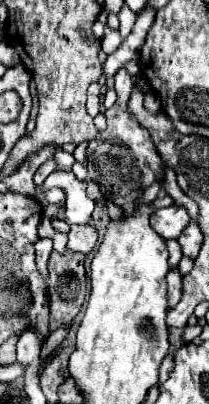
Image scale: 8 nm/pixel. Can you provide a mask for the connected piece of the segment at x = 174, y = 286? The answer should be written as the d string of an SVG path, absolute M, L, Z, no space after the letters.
M178 267L168 271L168 305L174 307L180 301L182 295L182 273L178 271Z

